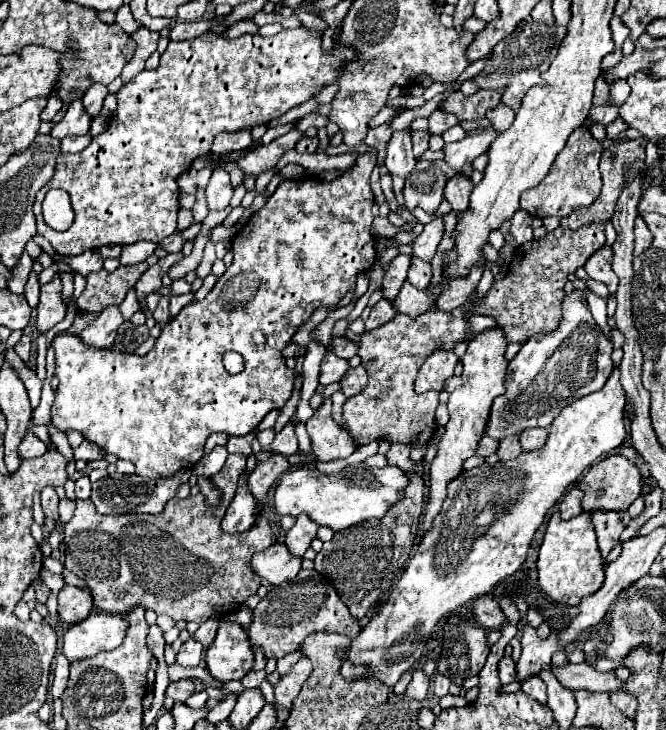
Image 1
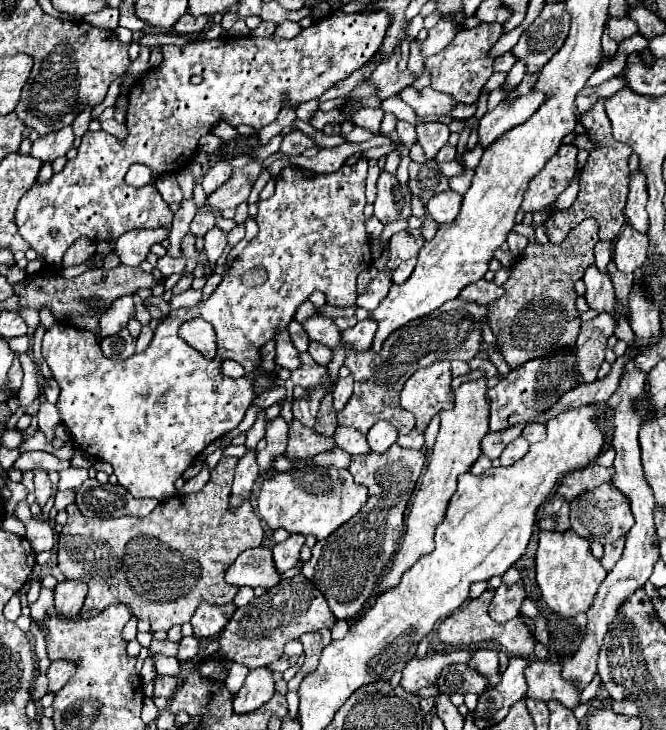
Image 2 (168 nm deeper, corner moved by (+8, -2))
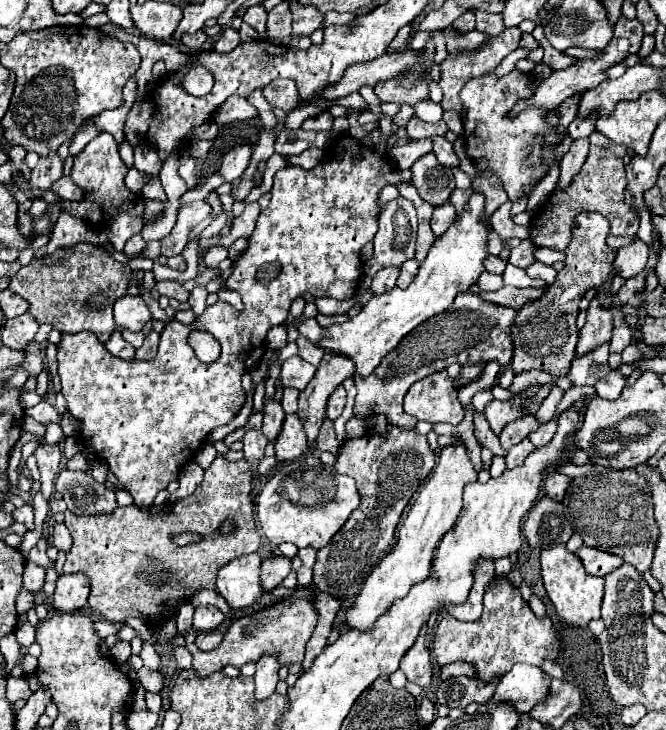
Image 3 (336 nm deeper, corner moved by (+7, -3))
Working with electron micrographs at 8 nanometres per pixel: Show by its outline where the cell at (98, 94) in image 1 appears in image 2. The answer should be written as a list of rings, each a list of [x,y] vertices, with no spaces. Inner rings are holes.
[[[87,107],[85,111],[81,111],[73,123],[73,135],[75,137],[83,137],[83,133],[87,131],[89,127],[89,121],[91,121],[91,107]]]

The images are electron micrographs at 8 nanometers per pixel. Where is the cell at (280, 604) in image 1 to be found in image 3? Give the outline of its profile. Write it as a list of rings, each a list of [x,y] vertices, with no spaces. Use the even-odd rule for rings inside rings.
[[[296,586],[292,594],[280,598],[276,604],[262,608],[250,616],[242,616],[232,622],[228,628],[222,644],[212,652],[192,652],[194,656],[194,668],[200,676],[208,676],[216,670],[220,670],[226,664],[232,664],[236,668],[242,668],[248,662],[258,662],[262,654],[274,654],[282,666],[290,666],[296,662],[302,662],[304,648],[308,638],[312,636],[318,614],[316,614],[316,590],[312,586]]]

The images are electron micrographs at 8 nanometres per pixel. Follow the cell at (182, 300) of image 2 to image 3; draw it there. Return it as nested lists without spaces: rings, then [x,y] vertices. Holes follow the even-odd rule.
[[[196,285],[194,289],[190,292],[190,297],[188,298],[188,304],[192,308],[192,312],[196,316],[200,316],[202,312],[206,309],[206,299],[208,292],[204,286]]]

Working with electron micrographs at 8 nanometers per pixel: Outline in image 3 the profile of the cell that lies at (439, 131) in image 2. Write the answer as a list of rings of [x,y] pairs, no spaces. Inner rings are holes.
[[[434,136],[432,144],[434,144],[432,152],[436,154],[440,164],[444,164],[444,166],[456,166],[458,164],[458,158],[456,158],[456,154],[452,150],[452,144],[444,136]]]

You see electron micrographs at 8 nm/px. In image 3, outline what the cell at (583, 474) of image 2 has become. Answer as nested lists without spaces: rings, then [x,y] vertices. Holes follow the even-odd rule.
[[[550,472],[544,480],[544,494],[550,496],[552,500],[556,500],[556,502],[562,502],[570,482],[572,482],[570,476],[566,476],[562,472]]]

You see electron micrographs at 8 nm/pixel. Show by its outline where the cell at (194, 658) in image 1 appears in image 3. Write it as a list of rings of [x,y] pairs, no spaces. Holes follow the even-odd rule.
[[[222,632],[198,634],[198,636],[196,636],[196,640],[194,640],[194,644],[196,644],[200,650],[204,650],[204,652],[210,652],[210,650],[214,650],[214,648],[216,648],[220,642],[222,642]]]

